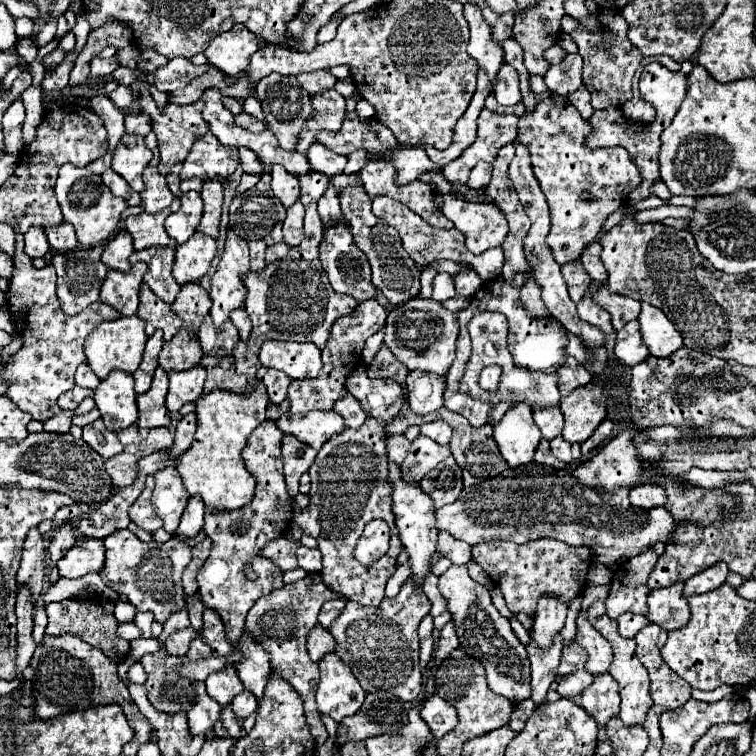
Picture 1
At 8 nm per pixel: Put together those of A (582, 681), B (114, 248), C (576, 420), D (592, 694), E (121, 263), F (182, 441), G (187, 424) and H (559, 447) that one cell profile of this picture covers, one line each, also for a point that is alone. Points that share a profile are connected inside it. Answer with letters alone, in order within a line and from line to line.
A
B E
C
D
F G
H

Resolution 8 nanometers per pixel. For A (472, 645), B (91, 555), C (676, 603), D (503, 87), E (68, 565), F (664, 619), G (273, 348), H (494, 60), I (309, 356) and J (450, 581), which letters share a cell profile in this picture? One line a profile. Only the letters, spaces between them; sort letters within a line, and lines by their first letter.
A J
B E
C F
D
G I
H

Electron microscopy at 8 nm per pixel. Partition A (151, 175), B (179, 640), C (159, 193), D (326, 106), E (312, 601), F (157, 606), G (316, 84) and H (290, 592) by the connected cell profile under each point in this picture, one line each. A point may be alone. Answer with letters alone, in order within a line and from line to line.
A C
B
D
E H
F
G

